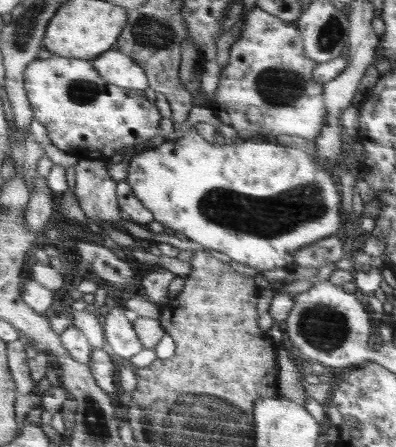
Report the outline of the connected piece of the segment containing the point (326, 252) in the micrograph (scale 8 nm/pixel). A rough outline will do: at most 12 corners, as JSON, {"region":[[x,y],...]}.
{"region":[[330,235],[297,250],[302,268],[320,268],[345,256],[343,242]]}

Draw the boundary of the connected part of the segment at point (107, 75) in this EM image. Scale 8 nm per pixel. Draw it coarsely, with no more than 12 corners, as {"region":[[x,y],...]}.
{"region":[[114,48],[94,61],[109,83],[151,88],[147,70]]}

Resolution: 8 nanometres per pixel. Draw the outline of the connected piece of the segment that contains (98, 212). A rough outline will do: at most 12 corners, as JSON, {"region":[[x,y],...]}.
{"region":[[80,160],[74,192],[88,223],[118,226],[119,182],[107,161]]}

